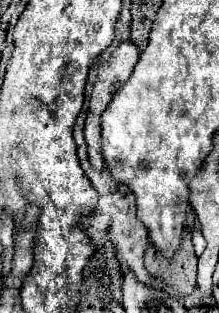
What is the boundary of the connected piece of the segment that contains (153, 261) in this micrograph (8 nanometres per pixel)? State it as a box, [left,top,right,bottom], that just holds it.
[145,236,197,296]

